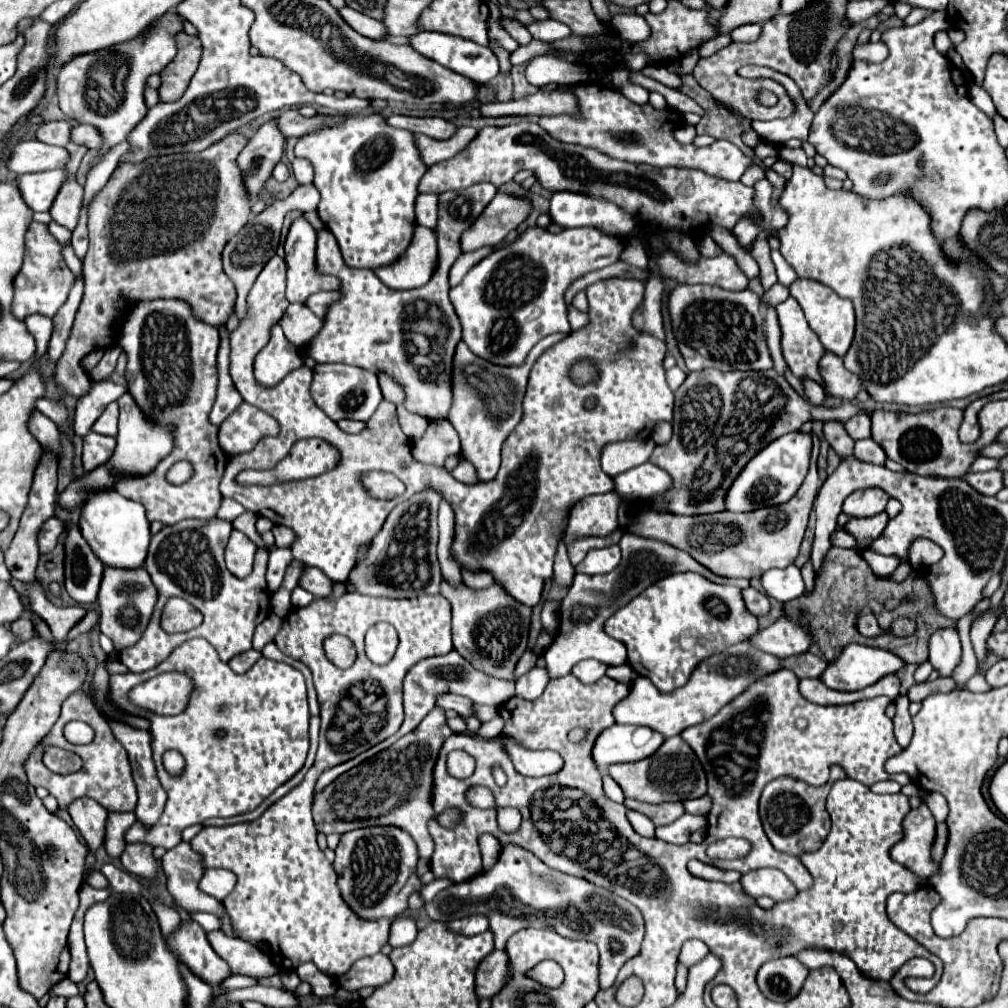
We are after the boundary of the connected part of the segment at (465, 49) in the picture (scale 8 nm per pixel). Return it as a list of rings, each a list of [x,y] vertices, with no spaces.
[[[422,31],[414,37],[410,37],[410,45],[422,53],[424,57],[428,59],[434,59],[436,63],[476,81],[476,83],[490,83],[498,73],[500,73],[500,67],[498,67],[498,59],[494,57],[494,53],[484,47],[484,45],[478,45],[470,39],[462,39],[462,37],[454,37],[454,35],[446,35],[446,33],[436,33],[436,31]]]

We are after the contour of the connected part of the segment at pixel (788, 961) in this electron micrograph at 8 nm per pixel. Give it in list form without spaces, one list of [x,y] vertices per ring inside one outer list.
[[[796,957],[768,961],[758,971],[758,987],[770,1001],[790,1001],[808,977],[808,969]]]

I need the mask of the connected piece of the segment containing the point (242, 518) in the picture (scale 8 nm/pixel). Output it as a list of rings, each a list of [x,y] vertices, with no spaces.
[[[247,511],[236,518],[233,522],[233,528],[242,531],[256,546],[263,548],[267,551],[274,549],[264,543],[260,535],[257,533],[255,523],[257,521],[257,515],[253,512]]]

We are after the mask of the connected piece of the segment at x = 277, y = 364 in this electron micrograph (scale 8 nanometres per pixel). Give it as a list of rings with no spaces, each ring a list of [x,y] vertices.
[[[276,325],[272,329],[268,345],[256,355],[254,377],[256,377],[258,385],[274,387],[290,371],[294,371],[300,365],[304,365],[304,359],[306,359],[304,351],[296,349],[294,345],[290,345],[290,341],[282,333],[282,327]]]

